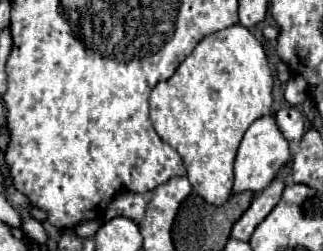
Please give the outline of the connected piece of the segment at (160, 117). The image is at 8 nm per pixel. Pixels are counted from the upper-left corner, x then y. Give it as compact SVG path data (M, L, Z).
M241 24L223 28L215 34L205 36L195 50L181 62L177 72L165 80L153 86L149 96L149 108L151 108L151 122L169 146L173 146L179 156L183 158L183 164L187 168L187 178L193 186L193 190L205 198L213 206L221 206L231 196L233 188L233 162L239 148L239 142L247 130L247 126L265 114L271 112L271 96L273 90L273 74L265 56L265 50L261 42Z

